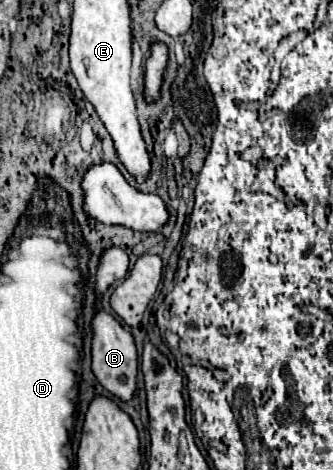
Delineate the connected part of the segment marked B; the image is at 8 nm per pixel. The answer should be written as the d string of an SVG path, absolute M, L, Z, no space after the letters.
M100 308L92 320L92 328L94 328L94 338L92 338L94 376L110 394L120 398L122 402L132 400L132 396L136 394L136 376L138 376L138 354L136 354L132 334L128 330L124 330L120 326L120 322L114 320L114 316L106 314Z

